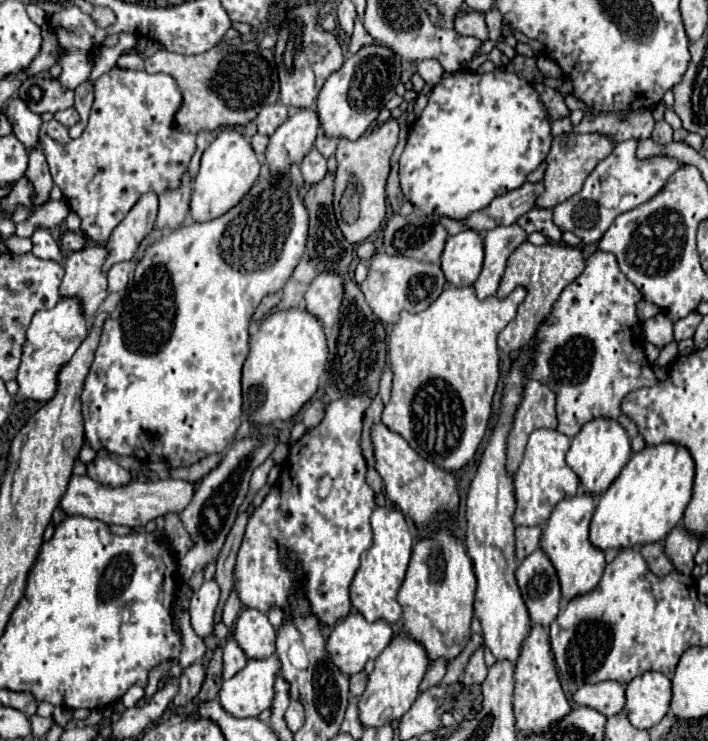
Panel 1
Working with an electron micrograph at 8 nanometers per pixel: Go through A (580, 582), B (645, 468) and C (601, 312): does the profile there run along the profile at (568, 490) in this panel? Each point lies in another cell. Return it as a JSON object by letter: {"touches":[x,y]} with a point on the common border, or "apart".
{"A":{"touches":[557,503]},"B":"apart","C":{"touches":[563,433]}}

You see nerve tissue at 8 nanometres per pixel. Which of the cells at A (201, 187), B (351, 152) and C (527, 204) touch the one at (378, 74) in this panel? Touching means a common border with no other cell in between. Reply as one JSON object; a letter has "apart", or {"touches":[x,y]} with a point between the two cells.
{"A":"apart","B":{"touches":[356,138]},"C":"apart"}

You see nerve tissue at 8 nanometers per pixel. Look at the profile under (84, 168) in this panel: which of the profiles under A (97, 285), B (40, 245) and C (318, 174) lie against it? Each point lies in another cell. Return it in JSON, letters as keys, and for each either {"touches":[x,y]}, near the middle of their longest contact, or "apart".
{"A":{"touches":[96,243]},"B":"apart","C":"apart"}

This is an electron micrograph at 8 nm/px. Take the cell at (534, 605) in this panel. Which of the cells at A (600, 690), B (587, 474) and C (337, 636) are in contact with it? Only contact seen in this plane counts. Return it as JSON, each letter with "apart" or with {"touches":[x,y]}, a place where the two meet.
{"A":"apart","B":"apart","C":"apart"}

